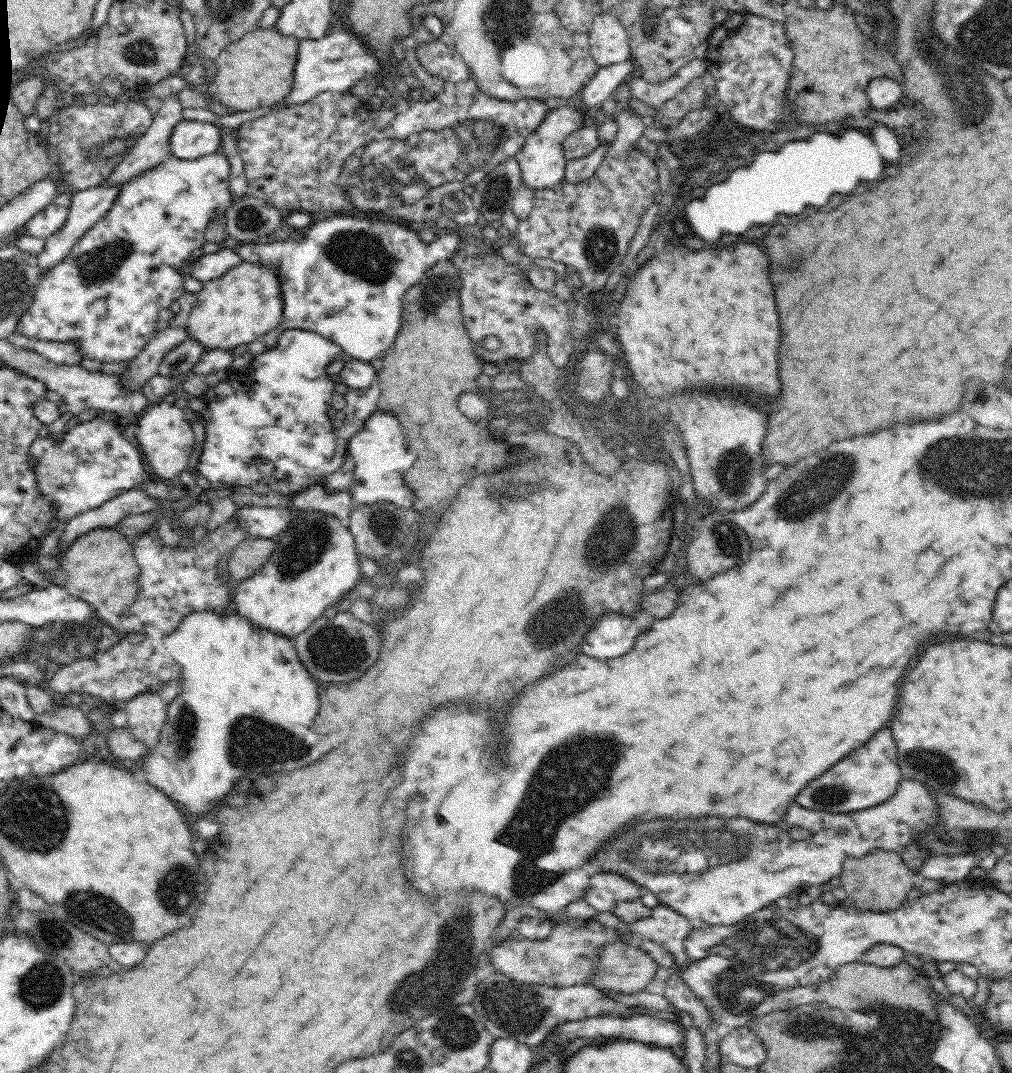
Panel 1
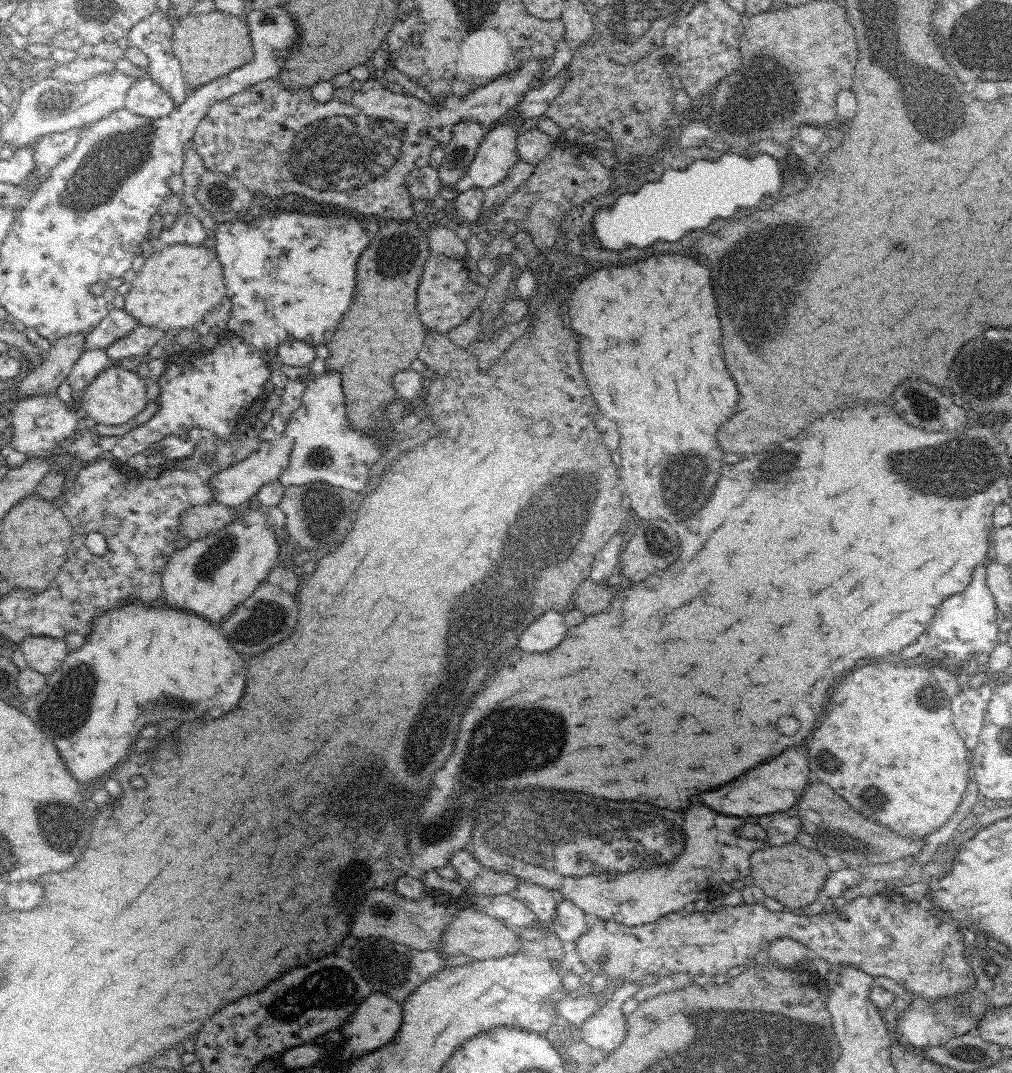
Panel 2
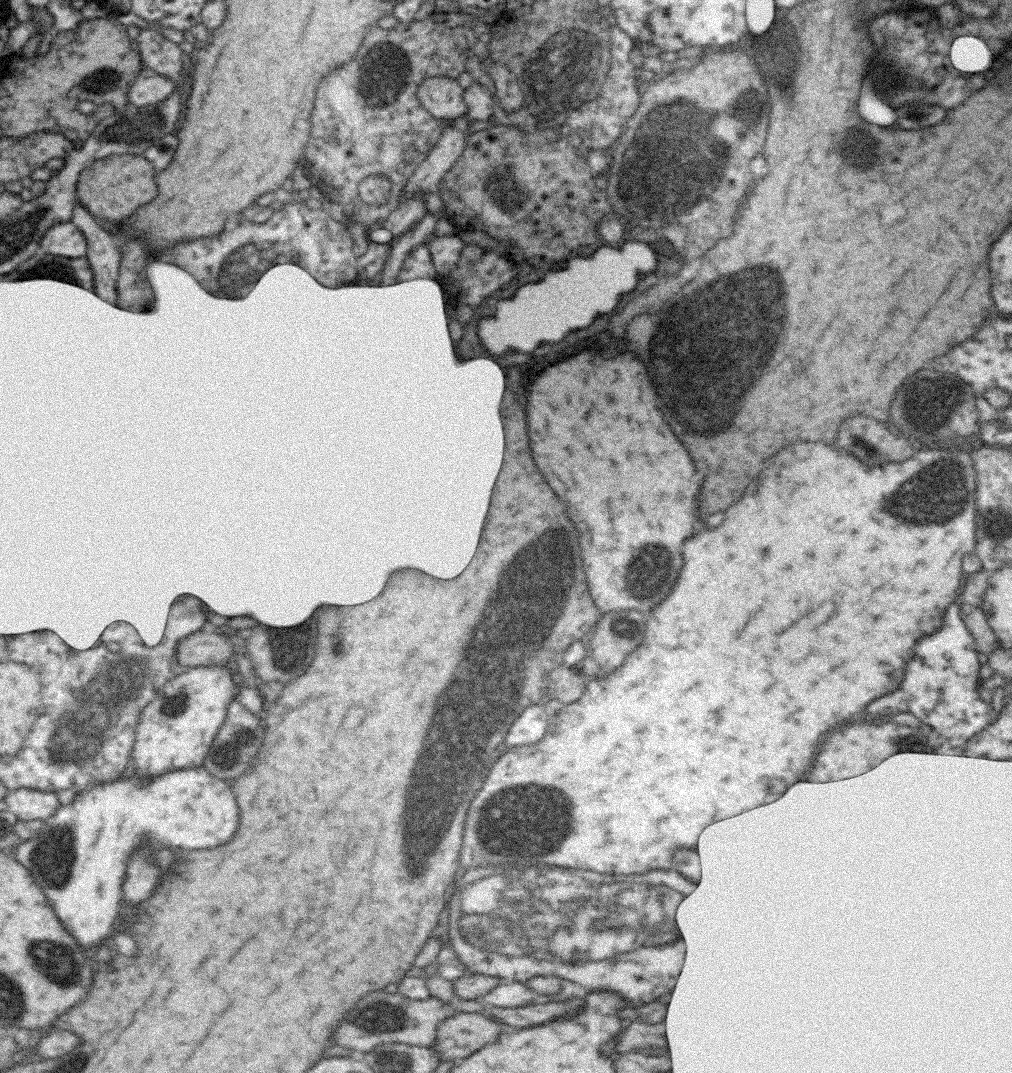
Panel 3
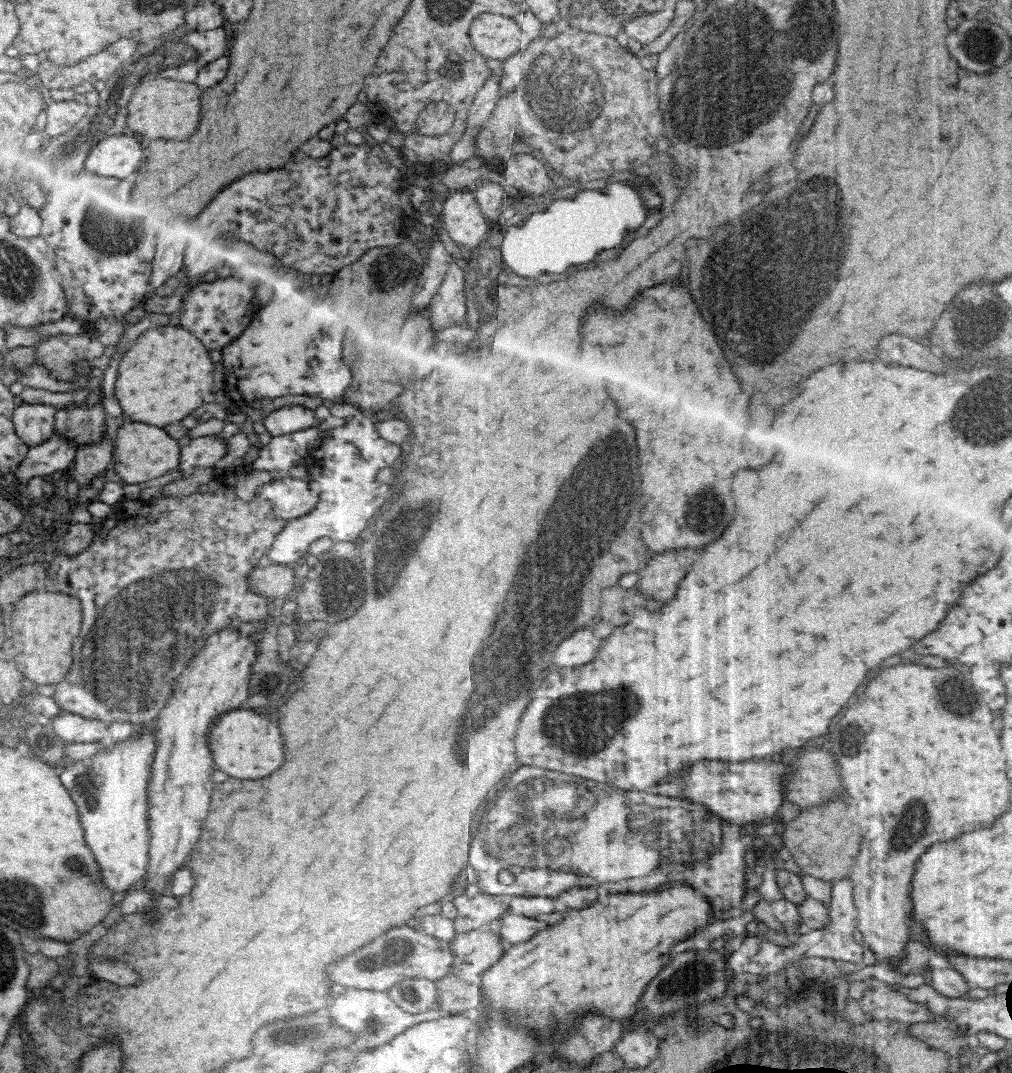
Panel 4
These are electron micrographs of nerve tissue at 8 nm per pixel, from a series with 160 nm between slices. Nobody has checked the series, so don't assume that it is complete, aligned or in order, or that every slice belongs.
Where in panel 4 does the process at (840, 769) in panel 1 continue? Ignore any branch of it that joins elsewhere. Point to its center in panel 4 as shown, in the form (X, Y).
(741, 793)

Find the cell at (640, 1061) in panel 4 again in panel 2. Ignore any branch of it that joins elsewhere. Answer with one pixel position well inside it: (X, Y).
(604, 1030)

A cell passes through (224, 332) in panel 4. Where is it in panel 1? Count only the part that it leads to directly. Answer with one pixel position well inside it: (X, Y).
(211, 266)

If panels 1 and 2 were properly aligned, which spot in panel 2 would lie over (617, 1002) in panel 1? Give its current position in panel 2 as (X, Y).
(498, 976)

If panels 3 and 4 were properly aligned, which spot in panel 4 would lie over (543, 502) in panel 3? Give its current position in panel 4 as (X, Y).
(603, 421)

